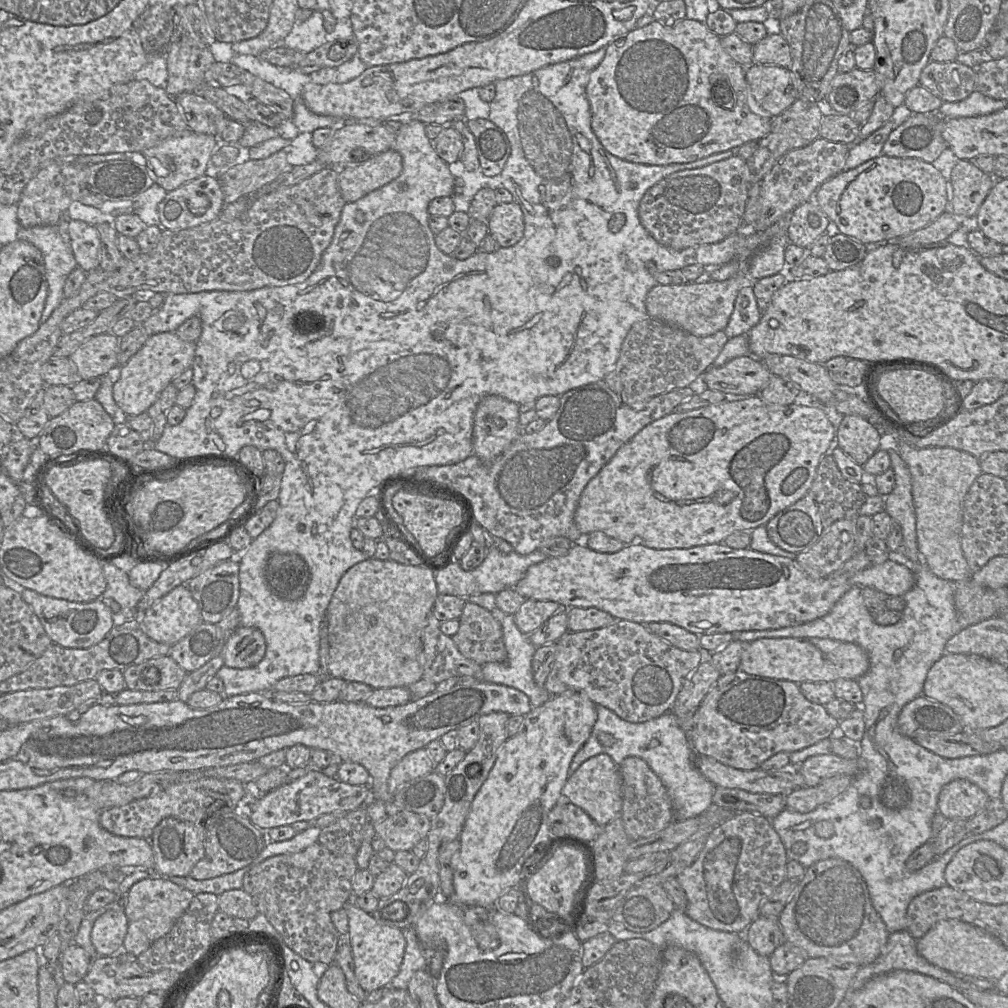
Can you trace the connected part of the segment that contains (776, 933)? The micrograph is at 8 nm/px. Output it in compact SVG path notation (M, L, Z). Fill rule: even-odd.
M757 917L744 932L748 944L760 955L769 957L783 942L782 931L775 917Z

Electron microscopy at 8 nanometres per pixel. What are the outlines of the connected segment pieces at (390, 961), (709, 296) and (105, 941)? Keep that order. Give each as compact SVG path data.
M348 901L345 909L349 920L349 944L351 946L355 976L360 986L370 993L390 986L398 974L404 959L406 940L401 929L382 925L375 918L360 909L356 903Z
M743 266L743 269L737 272L736 275L724 281L697 280L680 285L662 285L658 283L648 292L645 305L649 318L660 320L696 336L709 336L726 328L739 291L744 286L751 284L753 285L753 281L747 273L747 266Z
M110 909L99 916L91 931L91 941L97 956L111 956L121 951L128 930L124 909Z

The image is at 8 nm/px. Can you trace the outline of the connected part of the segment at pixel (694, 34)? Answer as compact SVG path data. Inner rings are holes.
M684 18L672 25L654 20L642 28L634 28L627 34L620 36L606 46L606 54L600 64L592 71L587 84L586 93L591 107L591 127L606 151L610 154L635 163L649 165L669 165L673 163L689 163L709 155L728 150L737 150L749 141L758 141L764 137L771 126L771 117L762 117L749 107L749 85L745 77L745 67L736 62L722 47L721 37L708 29L705 23ZM718 82L724 82L729 88L733 102L733 109L726 109L717 101Z

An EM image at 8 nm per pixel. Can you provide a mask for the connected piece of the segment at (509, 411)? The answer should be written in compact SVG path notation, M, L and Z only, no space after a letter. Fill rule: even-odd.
M488 394L479 401L473 422L473 454L491 463L522 434L519 404Z

